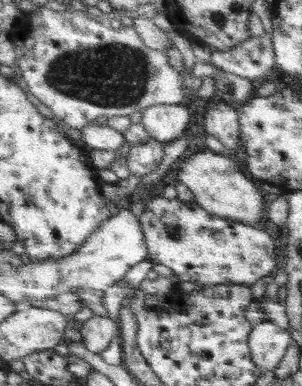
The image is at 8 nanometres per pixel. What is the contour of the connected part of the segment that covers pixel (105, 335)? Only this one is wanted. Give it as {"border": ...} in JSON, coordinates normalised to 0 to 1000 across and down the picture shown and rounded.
{"border":[[[311,816],[265,852],[272,889],[305,912],[338,917],[394,873],[397,839],[361,819]]]}

